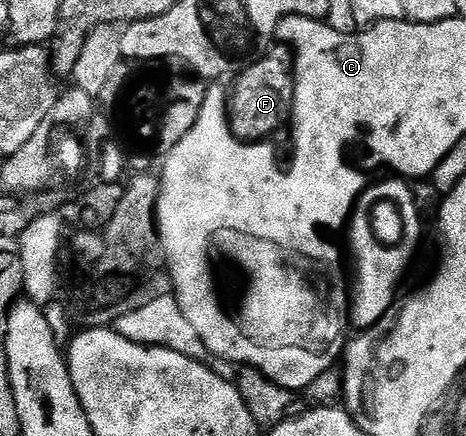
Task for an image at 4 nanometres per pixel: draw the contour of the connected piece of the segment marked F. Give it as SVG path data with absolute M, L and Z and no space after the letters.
M275 43L260 56L258 61L248 65L234 78L235 89L229 93L229 120L231 123L231 134L237 139L237 143L243 144L243 149L271 149L271 161L274 166L287 168L293 163L294 148L288 147L290 134L288 125L291 122L293 103L297 101L295 94L295 50L286 43Z

